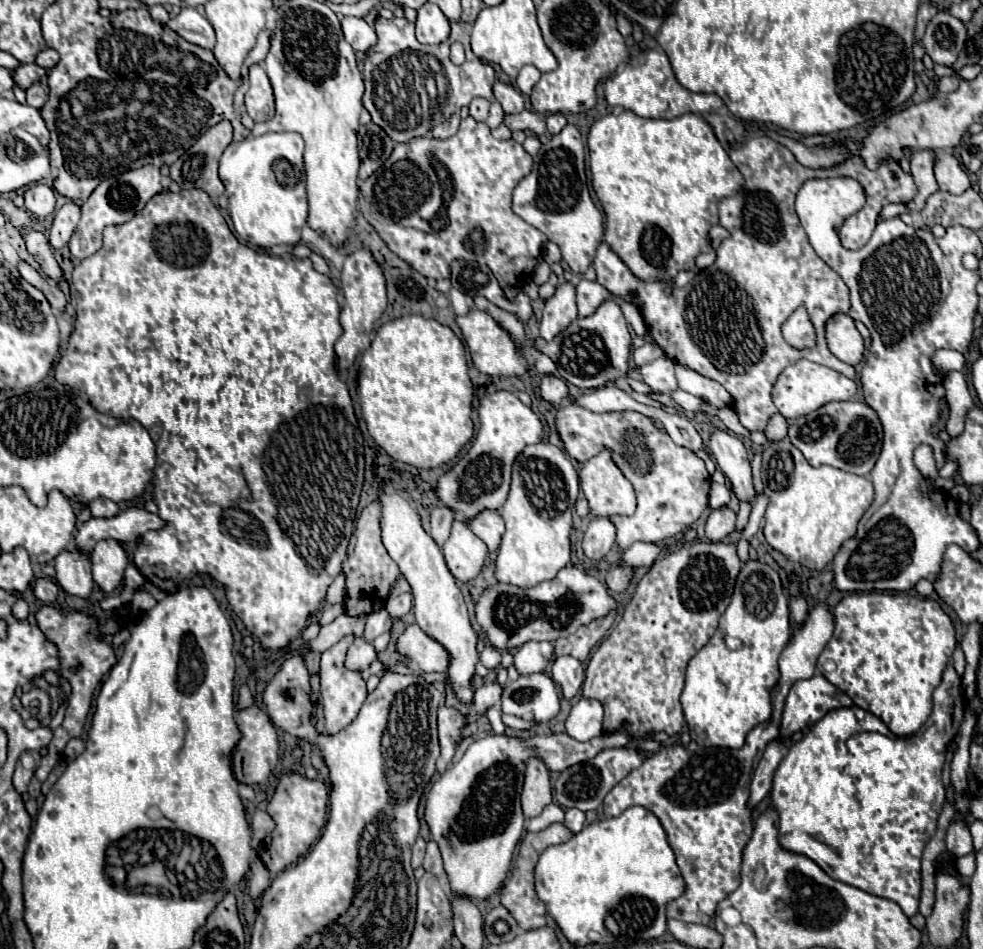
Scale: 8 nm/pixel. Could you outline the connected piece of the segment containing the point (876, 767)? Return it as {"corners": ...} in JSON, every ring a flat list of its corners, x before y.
{"corners":[[949,665,939,687,935,689,935,705,929,721,925,723,925,729,921,733,913,733,913,737,895,737,879,717,855,705,829,711,821,721,817,721,813,729,789,749,773,777,771,807,779,813,779,845,785,851,809,857,831,879,843,881,871,895,891,899,907,917,915,915,921,893,921,853,937,829,937,817,945,801,945,785,941,775,945,765,945,749,955,733,955,689,959,689,961,697,959,723,963,721,961,677]]}

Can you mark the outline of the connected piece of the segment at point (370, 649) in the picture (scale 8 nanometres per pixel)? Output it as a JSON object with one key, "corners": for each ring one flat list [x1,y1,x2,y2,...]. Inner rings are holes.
{"corners":[[355,637,353,645,349,647,347,651,347,669,355,669,355,671,363,671,371,661,377,659,377,653,375,653,375,647,365,641,363,637]]}

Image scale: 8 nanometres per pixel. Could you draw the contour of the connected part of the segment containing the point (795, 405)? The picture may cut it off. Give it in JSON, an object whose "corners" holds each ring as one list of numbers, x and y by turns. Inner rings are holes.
{"corners":[[801,359,779,375,779,379,773,387,773,403,785,419,797,419,797,417,809,415,811,411,817,411,819,407,823,407,829,401,849,401,855,395,855,391,857,391,857,385,853,379,849,379,825,365]]}

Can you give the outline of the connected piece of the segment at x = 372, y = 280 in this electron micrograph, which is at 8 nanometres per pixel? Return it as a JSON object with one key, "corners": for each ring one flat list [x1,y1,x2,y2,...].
{"corners":[[359,247,353,253,347,255,345,267,341,271,341,283,343,283,343,297,345,305,341,309,341,325,343,325,343,335,335,343,335,367,337,371,347,371,353,365,353,359,357,353,363,349,363,345,371,345,371,335,373,335,373,323,383,315,385,305,387,305,387,293,385,293,385,277,381,273,381,267,373,261,373,255]]}

